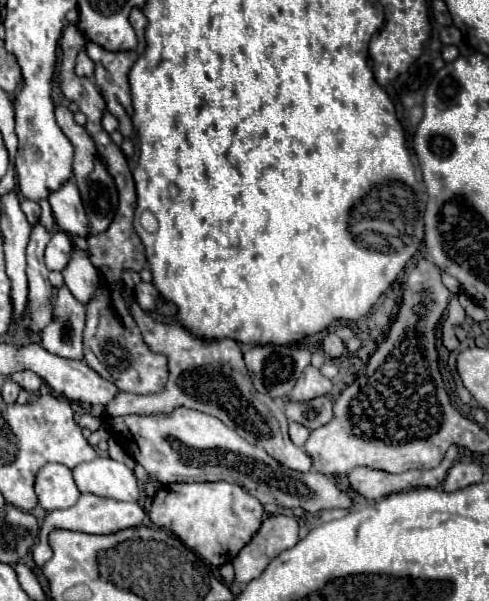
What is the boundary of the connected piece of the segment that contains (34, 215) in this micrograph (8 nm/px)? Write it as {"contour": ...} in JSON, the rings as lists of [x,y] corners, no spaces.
{"contour":[[[29,199],[21,201],[21,209],[23,209],[23,213],[27,215],[27,221],[29,221],[29,223],[35,225],[35,221],[39,221],[41,209],[39,209],[39,205],[37,205],[35,201],[29,201]]]}

